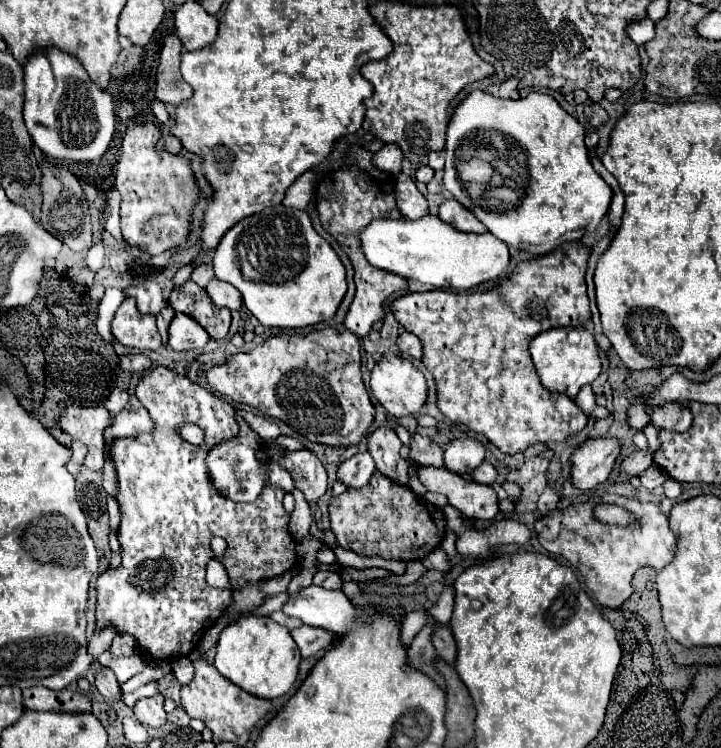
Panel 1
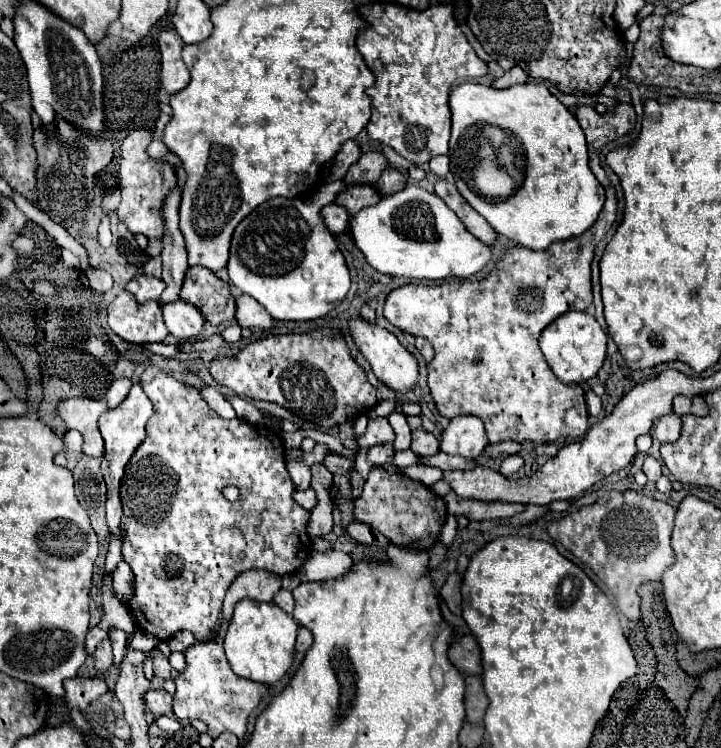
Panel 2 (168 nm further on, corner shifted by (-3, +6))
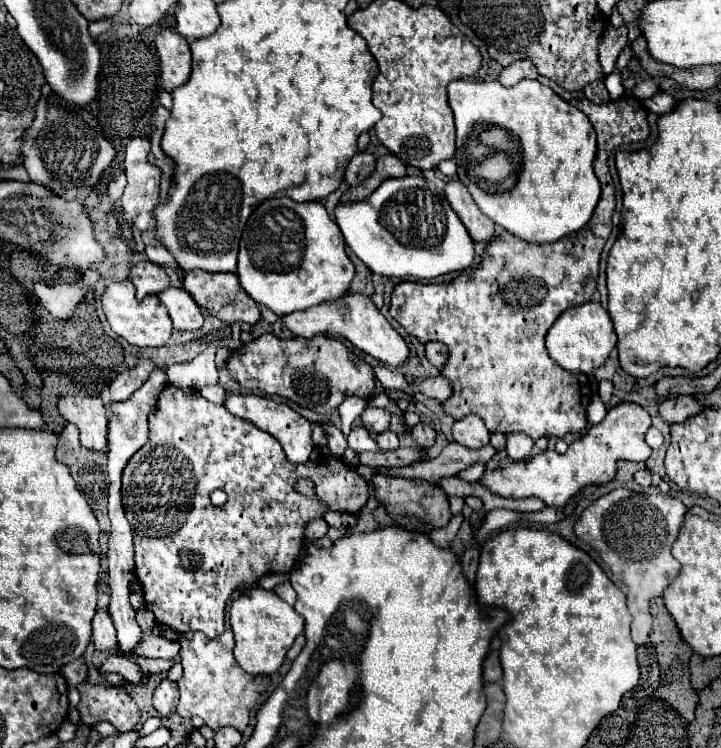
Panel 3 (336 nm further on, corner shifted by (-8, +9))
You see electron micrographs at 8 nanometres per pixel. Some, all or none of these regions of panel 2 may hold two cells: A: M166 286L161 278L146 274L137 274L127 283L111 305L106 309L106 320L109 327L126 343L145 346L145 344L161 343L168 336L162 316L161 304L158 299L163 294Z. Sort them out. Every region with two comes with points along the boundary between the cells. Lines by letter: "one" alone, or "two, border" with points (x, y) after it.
A: two, border (125, 290), (128, 290), (138, 302), (145, 302), (150, 299), (157, 301)

